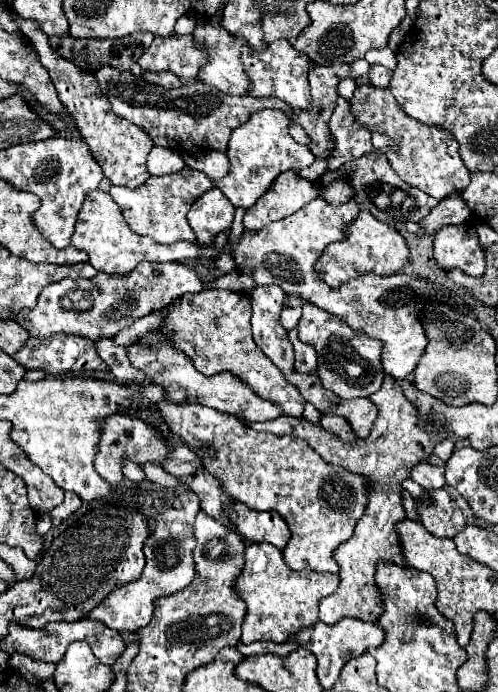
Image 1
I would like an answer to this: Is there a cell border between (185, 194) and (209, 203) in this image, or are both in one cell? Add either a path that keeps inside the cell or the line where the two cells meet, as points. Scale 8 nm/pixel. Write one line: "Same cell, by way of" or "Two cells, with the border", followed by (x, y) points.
Two cells, with the border (195, 243), (194, 231), (189, 225), (187, 215), (195, 199), (204, 195), (205, 191), (214, 186)

